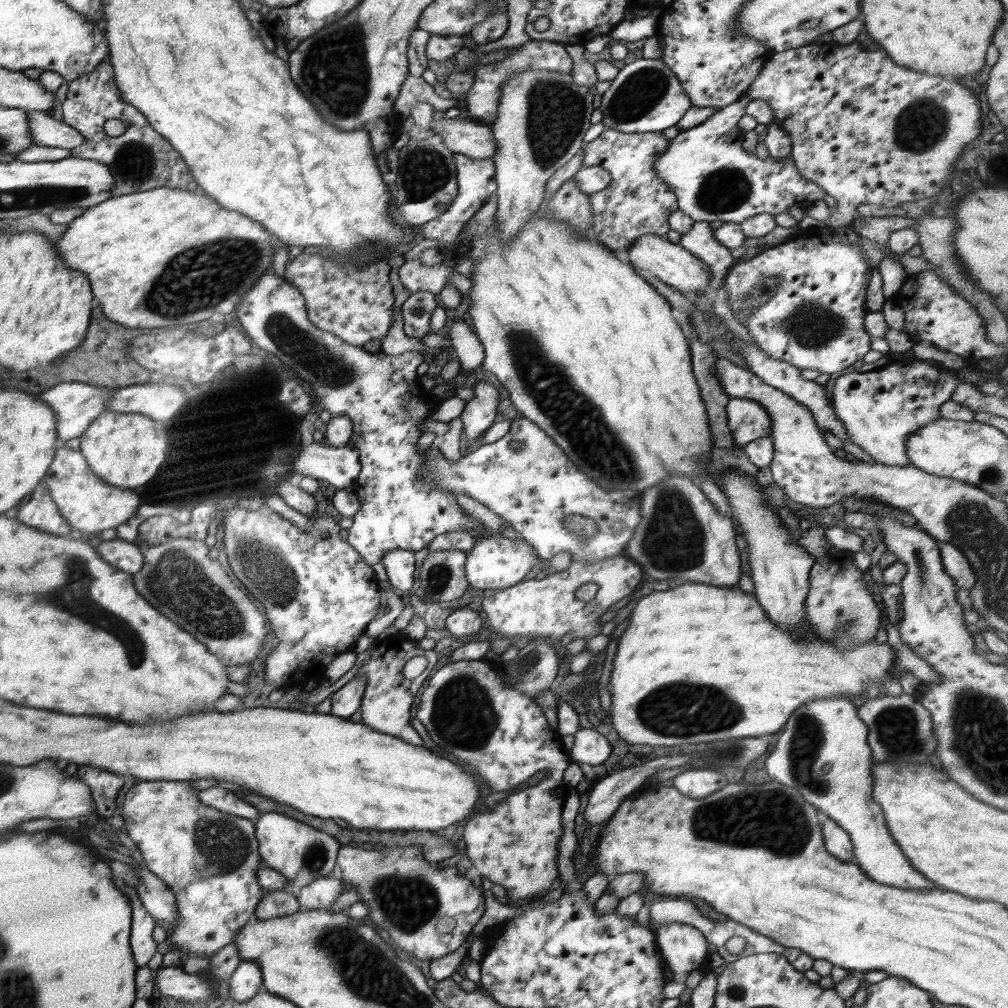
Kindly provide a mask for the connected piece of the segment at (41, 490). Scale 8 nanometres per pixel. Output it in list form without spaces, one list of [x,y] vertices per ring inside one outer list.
[[[40,482],[29,501],[20,506],[18,520],[32,528],[46,532],[58,532],[58,536],[68,536],[72,525],[58,511],[57,504],[54,502],[44,482]]]

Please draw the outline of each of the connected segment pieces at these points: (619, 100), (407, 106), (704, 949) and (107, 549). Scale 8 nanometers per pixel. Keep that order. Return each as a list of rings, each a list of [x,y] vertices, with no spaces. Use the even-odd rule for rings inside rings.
[[[641,57],[625,64],[611,80],[610,88],[603,94],[602,121],[604,128],[625,133],[663,131],[678,124],[691,106],[692,101],[684,92],[678,77],[662,59]]]
[[[408,74],[394,102],[396,115],[401,120],[408,118],[416,102],[428,102],[434,107],[434,110],[443,112],[457,105],[457,100],[454,98],[444,99],[437,95],[433,86],[428,86],[421,76]]]
[[[672,921],[654,928],[663,962],[674,975],[698,970],[710,955],[710,944],[696,927]]]
[[[120,538],[98,544],[96,548],[101,552],[102,559],[131,575],[136,574],[144,564],[142,551],[132,542]]]

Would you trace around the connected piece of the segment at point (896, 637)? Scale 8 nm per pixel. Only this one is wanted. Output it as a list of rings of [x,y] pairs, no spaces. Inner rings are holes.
[[[872,592],[872,597],[874,598],[874,602],[876,602],[878,608],[880,608],[881,614],[881,622],[880,625],[885,624],[885,629],[888,636],[888,644],[896,650],[896,663],[900,672],[910,671],[916,677],[921,679],[923,683],[935,683],[938,684],[941,681],[941,677],[937,671],[934,670],[932,665],[930,665],[926,660],[922,657],[918,656],[916,652],[914,652],[908,645],[904,645],[899,633],[898,626],[894,626],[889,618],[885,617],[883,614],[886,610],[883,604],[883,598],[880,594],[876,594],[876,592]]]

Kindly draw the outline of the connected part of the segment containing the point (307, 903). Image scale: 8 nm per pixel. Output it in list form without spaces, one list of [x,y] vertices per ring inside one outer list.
[[[329,877],[316,879],[298,890],[296,898],[299,903],[299,910],[302,912],[318,909],[330,910],[330,906],[342,894],[342,891],[344,891],[342,880]]]

